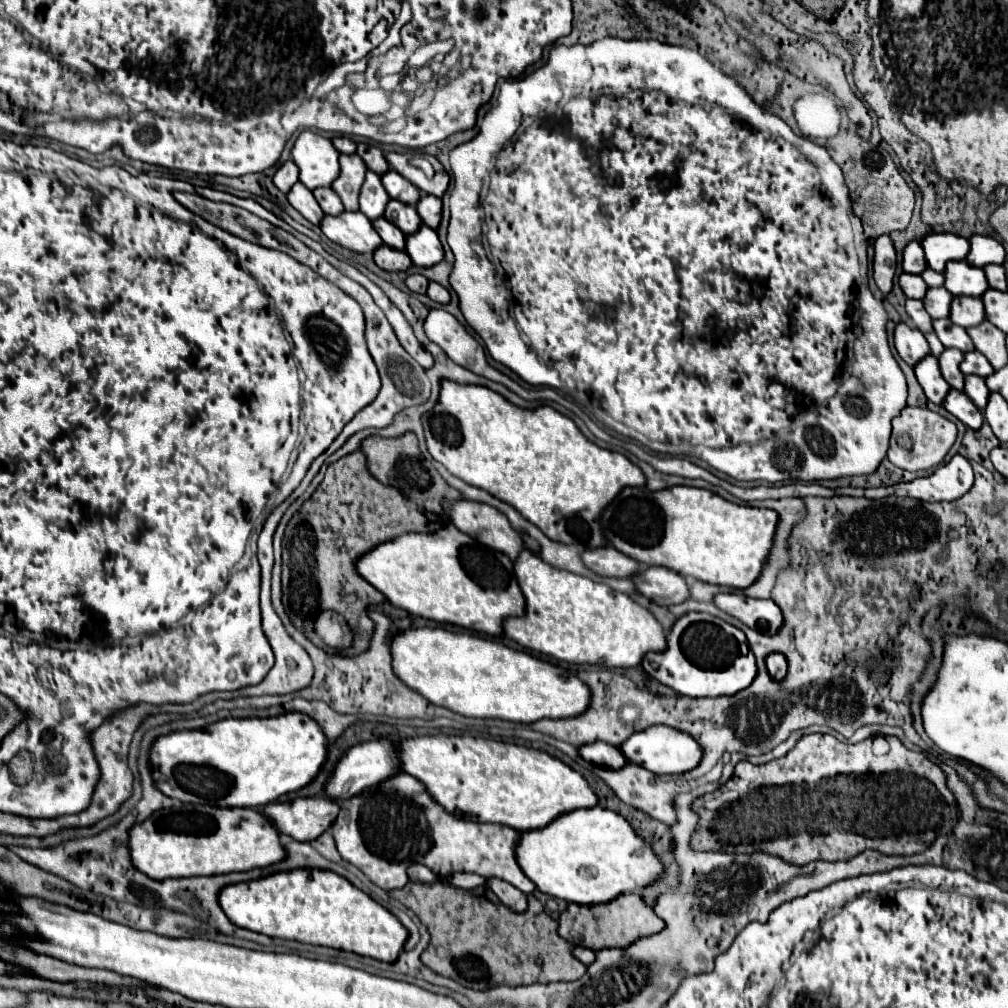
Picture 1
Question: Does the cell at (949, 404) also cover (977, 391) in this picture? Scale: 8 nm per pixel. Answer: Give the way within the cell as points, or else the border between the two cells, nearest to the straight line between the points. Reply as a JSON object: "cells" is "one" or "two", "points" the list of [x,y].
{"cells":"two","points":[[964,391],[970,397],[970,400],[972,400],[972,402],[974,402],[974,404],[982,412],[984,412]]}

